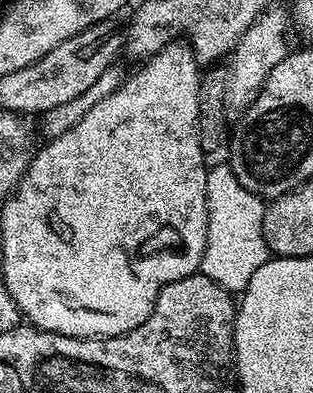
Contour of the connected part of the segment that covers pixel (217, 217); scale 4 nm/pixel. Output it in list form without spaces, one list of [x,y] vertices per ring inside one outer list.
[[[211,164],[206,170],[206,202],[208,203],[208,235],[200,258],[200,272],[220,283],[231,294],[241,294],[248,287],[252,275],[264,267],[272,254],[264,239],[264,211],[267,202],[240,187],[240,179],[229,164]]]

